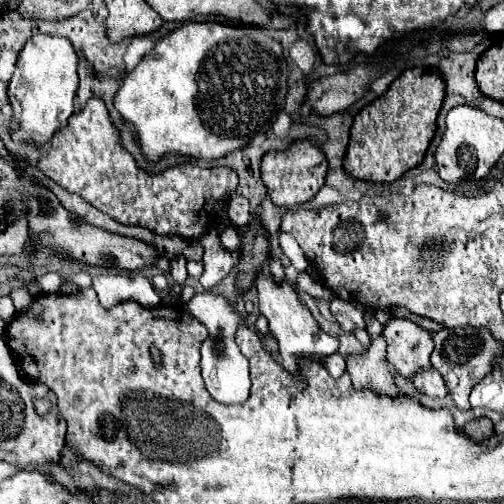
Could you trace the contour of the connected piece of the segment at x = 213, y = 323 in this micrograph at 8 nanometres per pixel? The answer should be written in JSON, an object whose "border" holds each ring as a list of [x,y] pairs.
{"border":[[[213,292],[195,294],[185,304],[185,310],[191,312],[193,316],[197,316],[197,320],[209,332],[209,336],[201,344],[201,374],[203,374],[209,394],[223,404],[245,402],[249,398],[251,380],[249,380],[247,358],[241,354],[241,350],[235,344],[235,330],[239,328],[239,324],[247,324],[247,320],[243,318],[243,314],[237,312],[237,308],[225,296],[213,294]]]}

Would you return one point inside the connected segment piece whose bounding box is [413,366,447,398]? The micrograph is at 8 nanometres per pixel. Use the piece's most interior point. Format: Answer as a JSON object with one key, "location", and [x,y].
{"location":[427,380]}

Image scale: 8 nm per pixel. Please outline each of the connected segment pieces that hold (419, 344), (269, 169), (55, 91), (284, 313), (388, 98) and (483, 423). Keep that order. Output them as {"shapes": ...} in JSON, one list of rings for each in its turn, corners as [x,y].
{"shapes":[[[[391,318],[383,326],[387,340],[387,360],[403,378],[413,378],[419,368],[429,366],[433,352],[433,334],[411,320]]],[[[307,138],[293,140],[287,150],[267,152],[261,162],[261,176],[271,200],[285,208],[309,202],[325,184],[325,174],[327,174],[327,158],[319,150],[319,146],[311,144]]],[[[41,32],[33,34],[25,42],[9,80],[9,102],[13,106],[11,136],[35,146],[51,142],[55,130],[63,128],[73,114],[77,82],[77,52],[71,40]]],[[[259,272],[255,276],[255,284],[257,284],[257,292],[259,292],[259,308],[261,314],[267,316],[269,320],[269,332],[277,338],[279,342],[279,354],[281,354],[281,366],[289,372],[297,372],[297,362],[299,358],[309,358],[319,362],[321,356],[329,356],[335,354],[339,348],[339,340],[337,336],[331,336],[327,332],[323,332],[317,324],[317,320],[313,318],[313,314],[309,312],[309,308],[301,302],[299,292],[293,284],[289,284],[287,280],[283,280],[281,284],[277,284],[273,280],[273,274],[269,272]]],[[[427,68],[405,69],[393,80],[383,98],[367,104],[353,122],[351,142],[345,156],[345,170],[361,180],[395,182],[409,168],[421,164],[437,130],[437,114],[445,100],[445,82]]],[[[481,416],[481,418],[475,418],[469,424],[465,424],[463,430],[465,430],[465,434],[469,434],[475,440],[485,440],[493,434],[493,422],[487,416]]]]}

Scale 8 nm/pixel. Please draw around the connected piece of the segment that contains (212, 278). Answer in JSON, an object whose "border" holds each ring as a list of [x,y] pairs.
{"border":[[[209,228],[199,242],[203,246],[203,262],[205,262],[205,272],[199,280],[205,290],[211,290],[229,274],[229,252],[221,248],[219,232],[215,228]]]}

